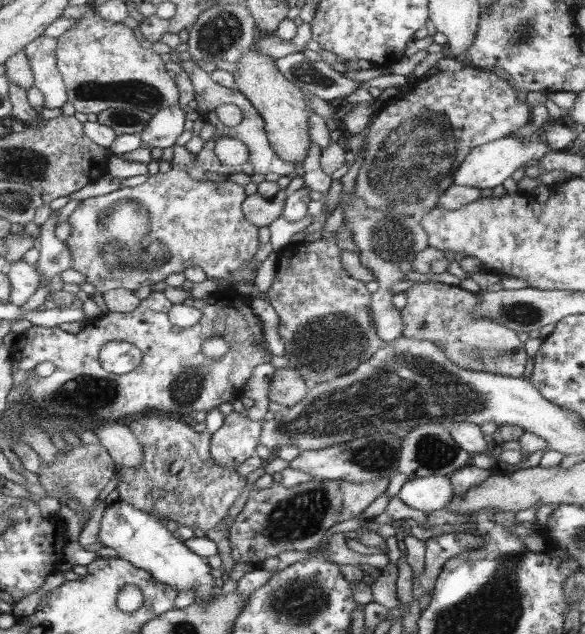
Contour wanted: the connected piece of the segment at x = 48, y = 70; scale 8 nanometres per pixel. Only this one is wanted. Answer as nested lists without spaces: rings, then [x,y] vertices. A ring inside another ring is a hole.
[[[41,35],[36,41],[25,46],[25,54],[30,61],[35,87],[43,93],[47,109],[63,108],[67,103],[67,93],[63,85],[64,76],[55,67],[57,41],[53,37]]]

